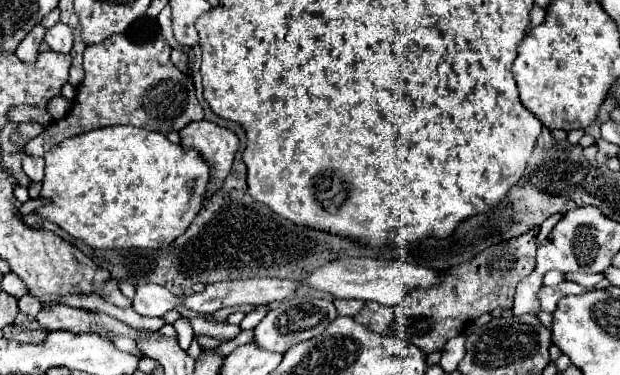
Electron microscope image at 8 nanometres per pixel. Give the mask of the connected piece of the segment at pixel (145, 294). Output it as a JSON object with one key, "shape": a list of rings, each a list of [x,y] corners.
{"shape":[[[140,282],[136,284],[134,310],[142,316],[162,316],[168,310],[174,310],[180,300],[160,284]]]}

